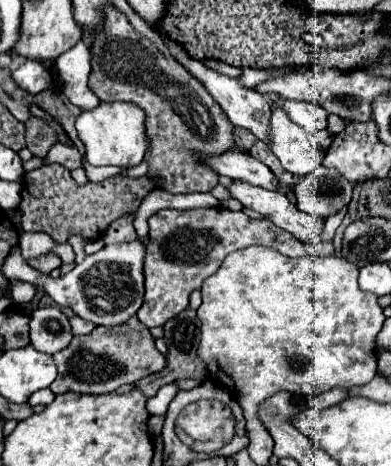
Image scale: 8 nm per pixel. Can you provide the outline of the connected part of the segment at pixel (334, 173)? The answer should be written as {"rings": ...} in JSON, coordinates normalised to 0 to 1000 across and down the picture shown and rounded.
{"rings":[[[813,356],[752,399],[757,442],[772,455],[834,468],[900,429],[900,403],[905,399],[875,382],[864,365]]]}

